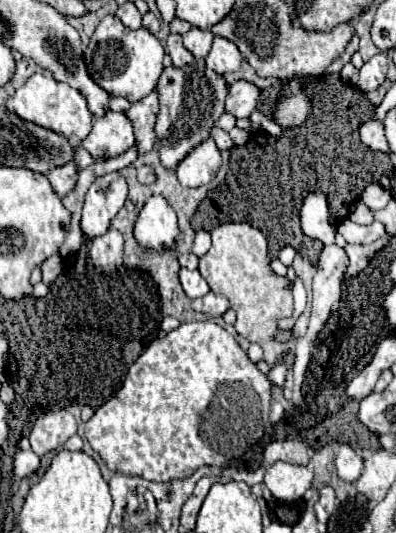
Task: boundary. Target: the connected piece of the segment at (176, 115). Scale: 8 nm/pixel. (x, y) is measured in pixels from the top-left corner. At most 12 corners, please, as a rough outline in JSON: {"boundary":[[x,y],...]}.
{"boundary":[[197,63],[165,67],[159,161],[179,161],[225,113],[227,81]]}

